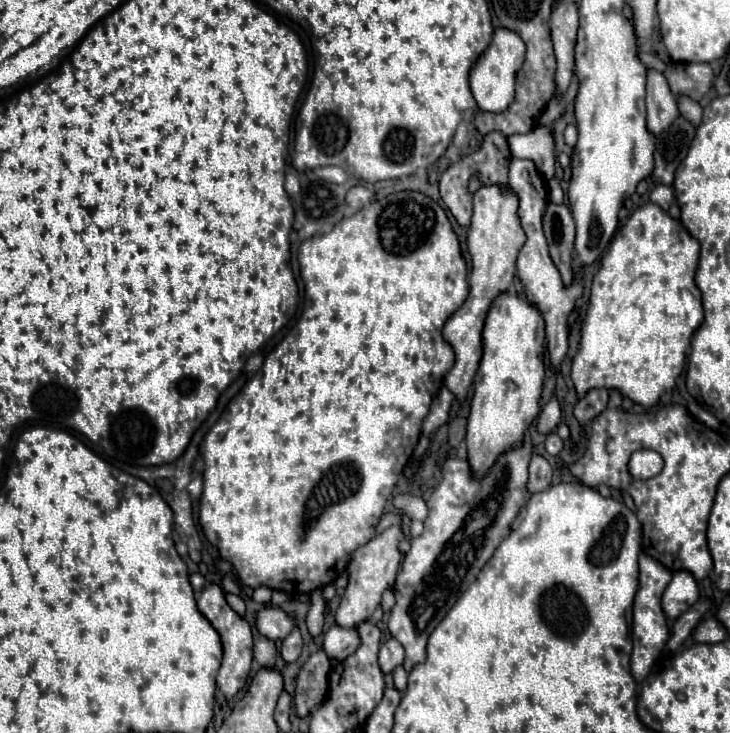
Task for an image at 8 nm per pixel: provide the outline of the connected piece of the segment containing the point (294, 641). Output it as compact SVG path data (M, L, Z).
M295 629L295 631L291 631L291 635L287 635L285 641L283 641L283 647L281 647L283 659L285 659L287 663L295 661L295 659L299 657L299 653L301 653L301 647L303 647L301 633L299 633L299 629Z

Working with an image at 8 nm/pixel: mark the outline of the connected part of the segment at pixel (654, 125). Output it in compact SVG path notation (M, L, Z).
M649 69L647 71L647 127L651 133L659 135L665 131L675 117L679 115L675 95L669 89L669 83L663 73Z

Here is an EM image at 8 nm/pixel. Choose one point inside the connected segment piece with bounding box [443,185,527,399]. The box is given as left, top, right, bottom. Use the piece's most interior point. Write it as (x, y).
(495, 236)

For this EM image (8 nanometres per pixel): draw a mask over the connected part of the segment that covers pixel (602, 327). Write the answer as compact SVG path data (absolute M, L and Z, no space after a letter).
M647 203L627 219L591 283L581 347L571 369L577 399L593 388L606 388L617 389L643 407L670 403L691 337L703 321L701 291L695 285L697 265L699 243L659 205Z

